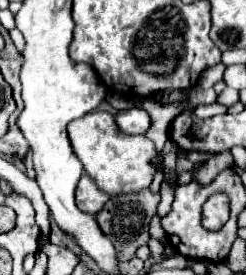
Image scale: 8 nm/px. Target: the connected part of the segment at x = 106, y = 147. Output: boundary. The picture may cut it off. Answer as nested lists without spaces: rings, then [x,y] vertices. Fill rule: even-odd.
[[[91,111],[87,117],[71,121],[67,127],[75,155],[83,163],[85,173],[109,195],[135,193],[151,185],[155,175],[157,151],[145,135],[127,135],[115,125],[115,117],[107,111]]]

